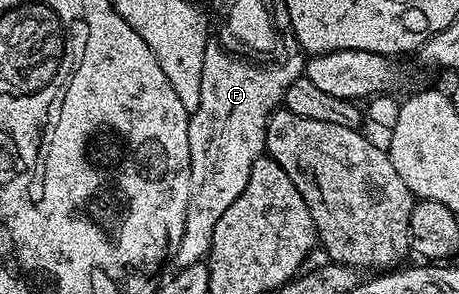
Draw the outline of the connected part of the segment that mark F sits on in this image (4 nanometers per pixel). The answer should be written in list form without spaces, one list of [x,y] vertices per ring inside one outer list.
[[[271,51],[277,67],[256,67],[238,53],[236,57],[203,57],[202,93],[199,107],[189,117],[191,181],[183,237],[175,252],[178,268],[202,262],[211,249],[219,217],[231,209],[235,197],[247,189],[251,165],[265,151],[265,129],[270,115],[282,106],[289,86],[302,78],[307,55],[304,51]]]

